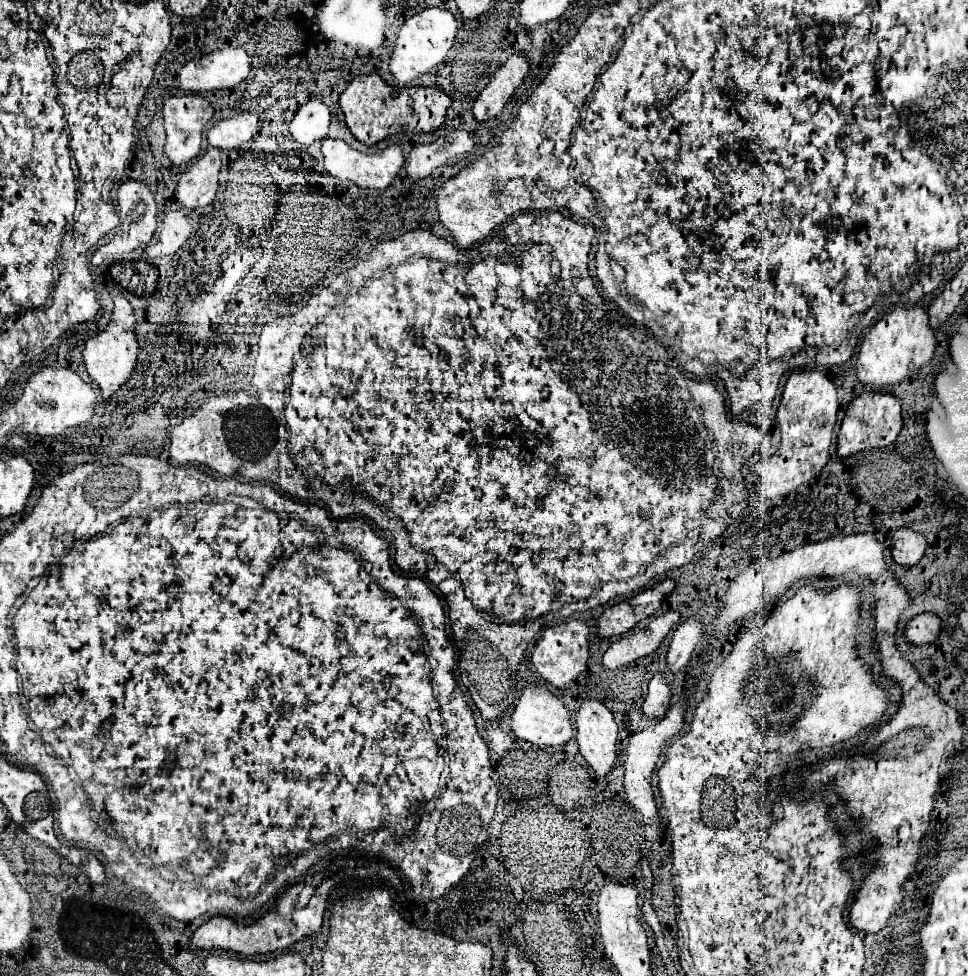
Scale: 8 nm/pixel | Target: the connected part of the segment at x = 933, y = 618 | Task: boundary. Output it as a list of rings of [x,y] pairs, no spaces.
[[[935,613],[917,615],[907,625],[907,641],[915,643],[915,645],[933,643],[933,641],[937,641],[939,633],[941,633],[941,619]]]

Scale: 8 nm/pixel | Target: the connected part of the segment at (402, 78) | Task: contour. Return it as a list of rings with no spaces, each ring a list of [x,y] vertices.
[[[427,7],[409,17],[397,33],[397,45],[389,63],[389,71],[395,75],[399,85],[409,85],[411,77],[423,75],[425,71],[429,71],[429,63],[435,63],[435,59],[439,61],[439,57],[447,55],[455,43],[457,31],[459,31],[457,17],[441,7]]]

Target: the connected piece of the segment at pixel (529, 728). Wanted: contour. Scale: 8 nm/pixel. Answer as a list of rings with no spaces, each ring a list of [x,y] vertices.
[[[527,685],[523,689],[523,695],[519,697],[519,703],[515,705],[515,711],[509,717],[511,731],[523,739],[531,741],[533,745],[565,745],[569,739],[573,739],[573,729],[569,723],[569,713],[561,699],[557,699],[549,689],[541,685]]]

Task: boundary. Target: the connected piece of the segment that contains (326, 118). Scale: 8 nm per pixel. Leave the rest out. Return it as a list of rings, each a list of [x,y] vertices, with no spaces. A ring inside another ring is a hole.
[[[309,101],[299,107],[293,117],[289,131],[293,137],[301,139],[325,139],[331,123],[331,111],[321,101]]]

